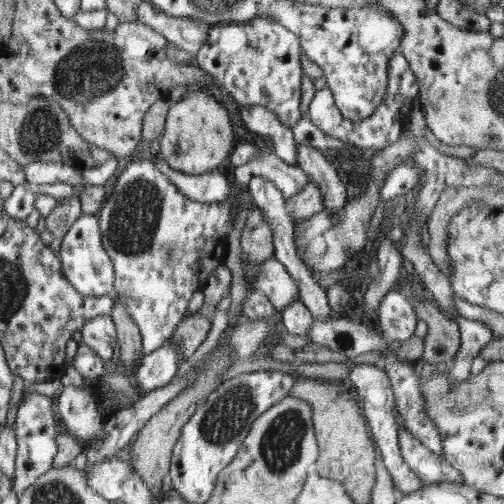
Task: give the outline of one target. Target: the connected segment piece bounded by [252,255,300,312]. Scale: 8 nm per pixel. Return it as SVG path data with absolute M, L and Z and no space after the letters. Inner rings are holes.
M274 255L266 258L260 264L260 268L256 270L256 274L252 276L252 279L254 279L252 285L256 287L256 290L264 292L277 311L282 312L291 302L300 300L300 289L296 285L296 281L292 279L292 276L288 274L288 269Z

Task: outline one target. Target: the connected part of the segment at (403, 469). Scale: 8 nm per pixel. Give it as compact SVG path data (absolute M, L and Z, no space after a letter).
M355 364L349 366L349 376L347 381L351 383L356 392L360 393L360 400L364 404L364 412L370 422L372 437L376 440L376 446L380 448L383 462L388 473L392 476L395 488L399 495L418 491L423 487L423 481L418 477L404 461L402 456L402 448L398 438L398 425L395 409L395 393L394 386L387 375L384 367L381 365Z

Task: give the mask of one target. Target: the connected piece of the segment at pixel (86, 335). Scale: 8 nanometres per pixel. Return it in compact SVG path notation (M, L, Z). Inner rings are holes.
M111 315L97 316L87 320L80 329L80 334L82 334L81 344L89 346L104 360L118 353L117 332Z

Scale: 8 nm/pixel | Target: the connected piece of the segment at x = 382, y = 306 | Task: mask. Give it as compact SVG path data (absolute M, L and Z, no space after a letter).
M397 289L388 291L377 308L377 331L391 340L408 340L416 330L418 313L408 297Z

